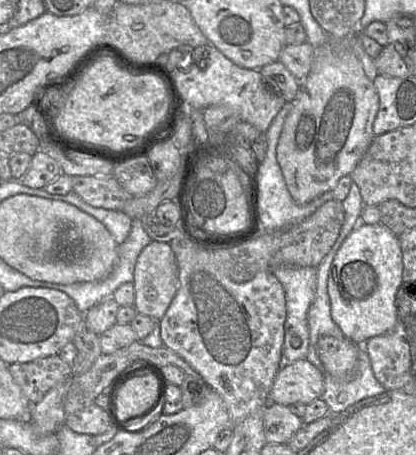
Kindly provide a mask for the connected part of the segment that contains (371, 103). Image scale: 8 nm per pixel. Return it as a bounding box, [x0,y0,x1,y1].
[276,46,379,205]

